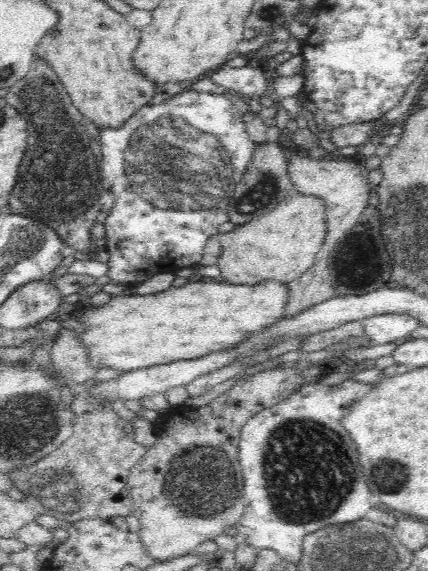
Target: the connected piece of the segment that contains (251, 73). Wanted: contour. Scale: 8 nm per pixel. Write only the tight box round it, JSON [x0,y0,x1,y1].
[207,64,272,98]

